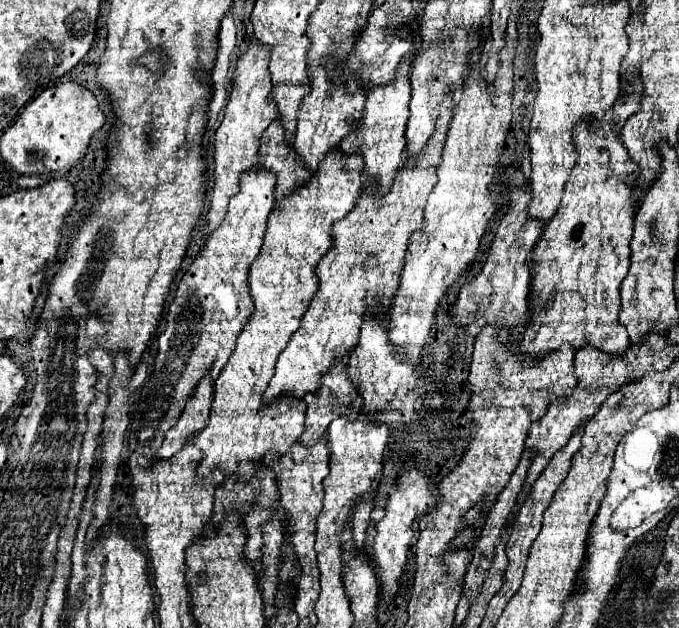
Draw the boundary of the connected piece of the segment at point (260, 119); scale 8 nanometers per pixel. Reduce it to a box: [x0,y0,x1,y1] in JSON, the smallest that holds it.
[204,39,278,237]

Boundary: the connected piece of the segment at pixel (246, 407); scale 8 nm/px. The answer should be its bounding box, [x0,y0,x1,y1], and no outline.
[194,151,362,479]

